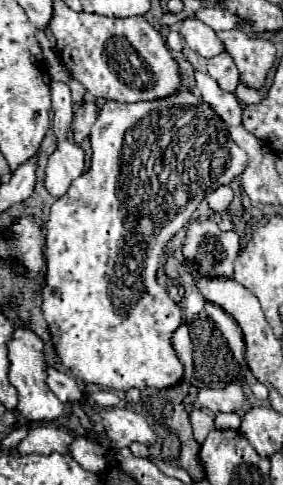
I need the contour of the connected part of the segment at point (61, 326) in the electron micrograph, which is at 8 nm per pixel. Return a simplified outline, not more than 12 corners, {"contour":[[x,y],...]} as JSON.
{"contour":[[188,88],[108,100],[52,204],[44,320],[84,384],[170,388],[162,248],[246,170]]}

